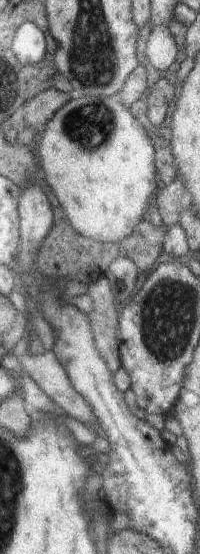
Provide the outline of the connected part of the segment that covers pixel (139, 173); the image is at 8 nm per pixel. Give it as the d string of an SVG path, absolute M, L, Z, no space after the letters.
M79 94L68 100L66 105L56 111L56 115L45 124L46 129L41 135L39 145L34 146L38 158L38 168L43 180L48 184L51 192L54 193L62 209L64 209L70 227L78 234L92 237L92 239L100 239L100 241L104 241L104 244L116 243L116 241L122 241L122 239L128 237L134 229L137 229L136 225L144 219L144 209L146 209L146 205L150 205L154 201L160 185L154 166L154 140L144 129L141 122L129 112L129 108L123 104L118 96L84 96Z

